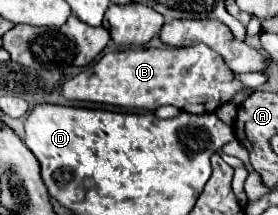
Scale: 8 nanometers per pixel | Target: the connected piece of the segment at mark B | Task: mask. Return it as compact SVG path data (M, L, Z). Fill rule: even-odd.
M198 44L188 48L142 48L104 54L94 66L66 80L62 84L62 96L66 100L86 100L122 108L144 108L152 112L160 106L172 104L184 112L204 114L216 112L242 88L246 86L234 78L222 56L218 56L206 44Z

